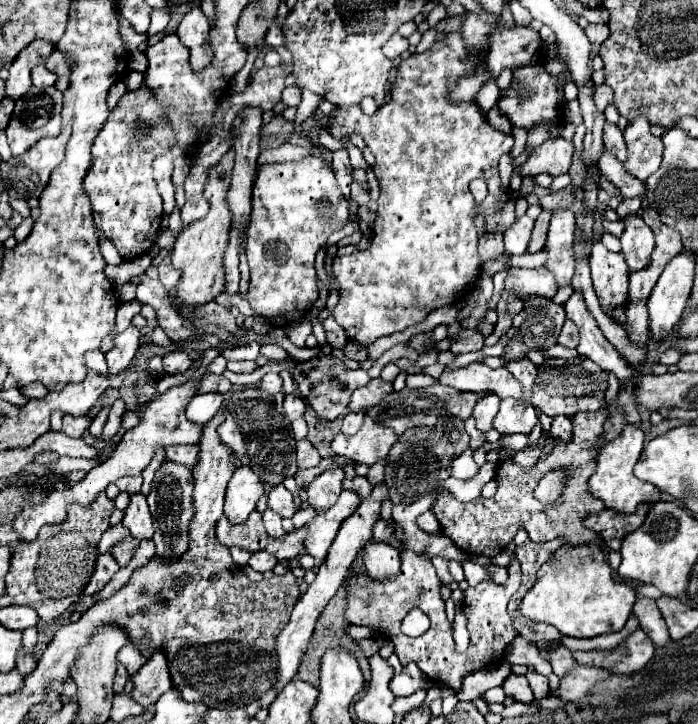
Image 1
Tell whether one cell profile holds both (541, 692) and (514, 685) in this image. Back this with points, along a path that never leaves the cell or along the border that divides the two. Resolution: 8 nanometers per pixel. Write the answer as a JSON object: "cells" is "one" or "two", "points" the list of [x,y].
{"cells":"two","points":[[525,676],[529,681],[530,687],[532,688],[534,699]]}

